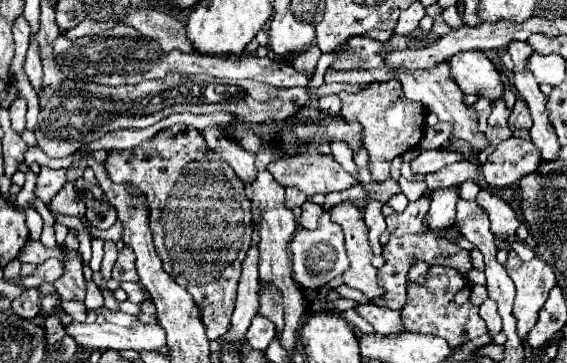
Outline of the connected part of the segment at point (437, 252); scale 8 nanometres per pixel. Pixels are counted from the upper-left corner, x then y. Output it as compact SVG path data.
M419 233L419 235L403 235L403 237L391 237L391 241L383 247L383 255L387 263L379 269L379 279L381 287L385 287L385 299L373 299L373 303L383 305L393 310L401 310L406 302L407 293L407 267L411 267L411 255L419 261L427 263L439 263L439 265L451 265L457 269L462 277L467 281L467 287L461 290L461 295L457 295L457 303L466 303L472 293L472 283L467 279L467 273L473 268L470 252L461 249L459 245L447 241L447 239L437 239L431 233Z

